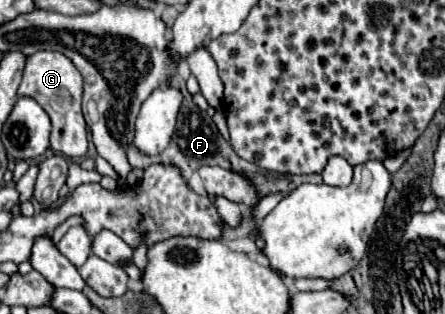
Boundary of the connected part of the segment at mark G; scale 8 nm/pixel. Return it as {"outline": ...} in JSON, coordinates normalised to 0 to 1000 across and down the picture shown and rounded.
{"outline":[[[79,166],[61,185],[61,210],[52,223],[52,255],[43,274],[43,306],[65,306],[88,325],[88,338],[115,376],[115,471],[124,484],[142,484],[146,497],[182,503],[198,478],[196,401],[182,363],[182,299],[187,299],[187,248],[160,191],[137,166]]]}

